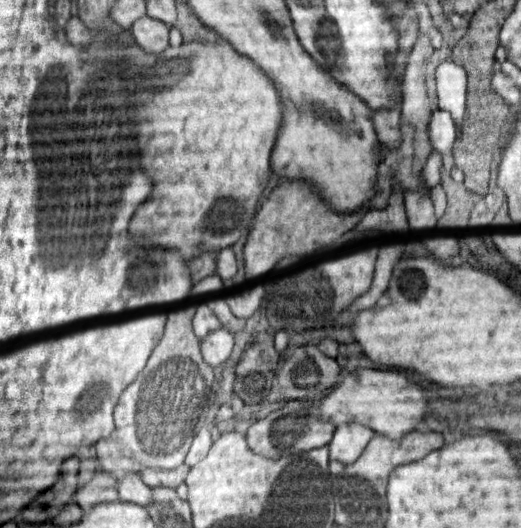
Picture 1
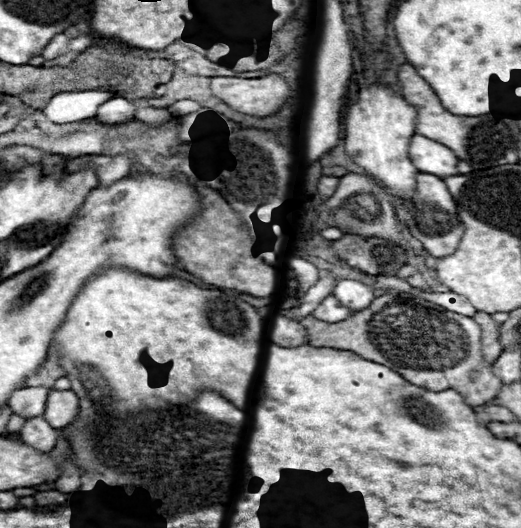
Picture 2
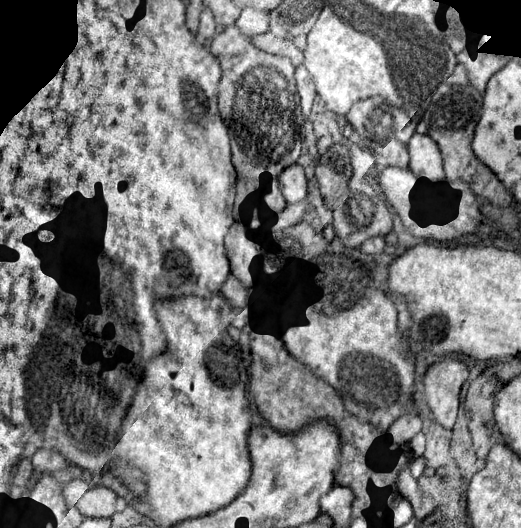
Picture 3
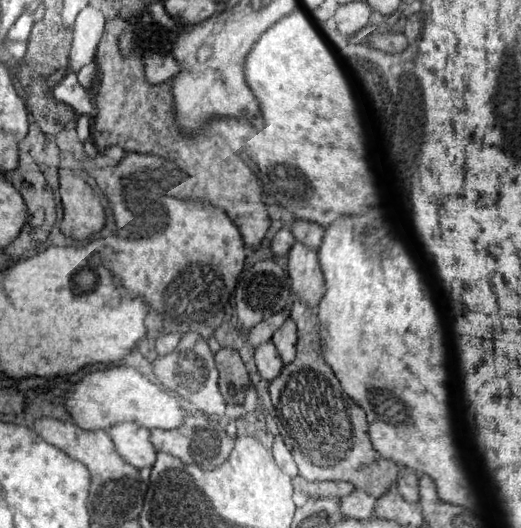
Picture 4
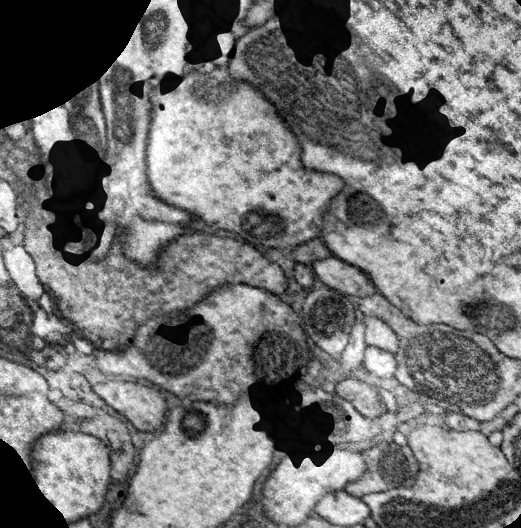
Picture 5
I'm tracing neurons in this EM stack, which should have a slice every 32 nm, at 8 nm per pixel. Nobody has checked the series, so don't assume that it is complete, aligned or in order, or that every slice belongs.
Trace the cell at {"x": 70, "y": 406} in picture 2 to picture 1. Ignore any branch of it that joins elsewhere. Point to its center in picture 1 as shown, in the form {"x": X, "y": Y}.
{"x": 152, "y": 36}

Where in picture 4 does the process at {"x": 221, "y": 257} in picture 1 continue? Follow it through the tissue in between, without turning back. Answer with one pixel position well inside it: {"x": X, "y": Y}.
{"x": 281, "y": 242}

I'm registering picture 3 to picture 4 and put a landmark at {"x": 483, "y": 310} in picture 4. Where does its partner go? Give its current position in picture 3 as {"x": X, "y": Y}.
{"x": 29, "y": 181}

